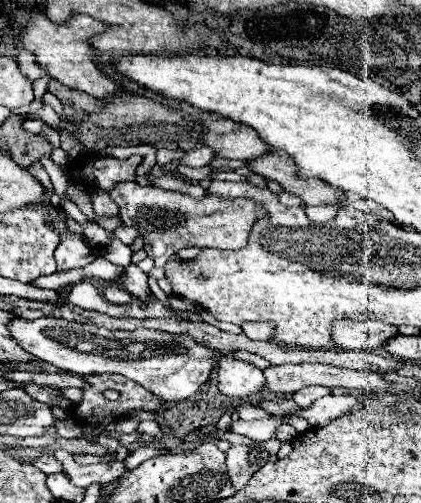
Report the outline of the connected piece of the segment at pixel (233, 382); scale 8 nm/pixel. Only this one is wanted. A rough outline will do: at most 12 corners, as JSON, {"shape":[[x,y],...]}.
{"shape":[[234,355],[216,363],[218,389],[234,401],[254,401],[262,371]]}

